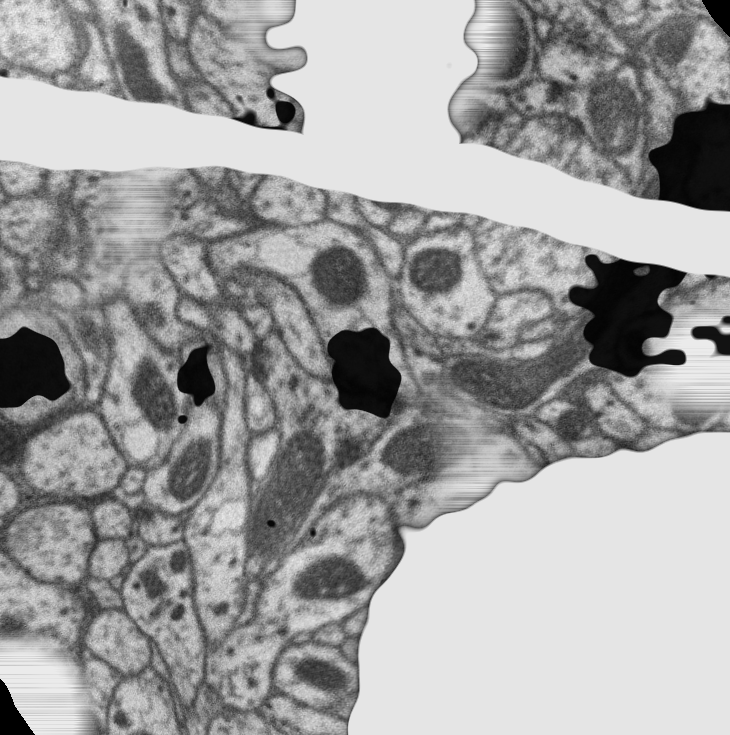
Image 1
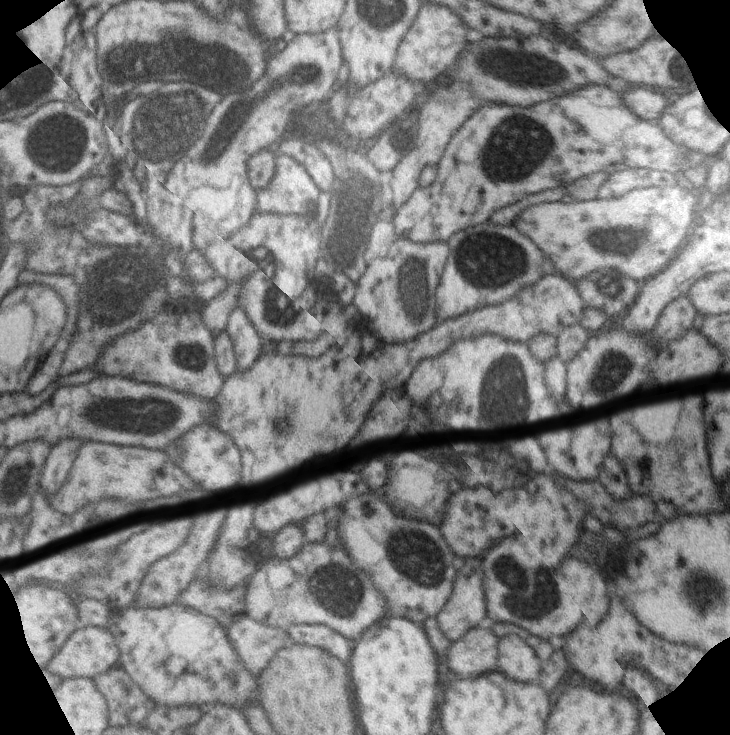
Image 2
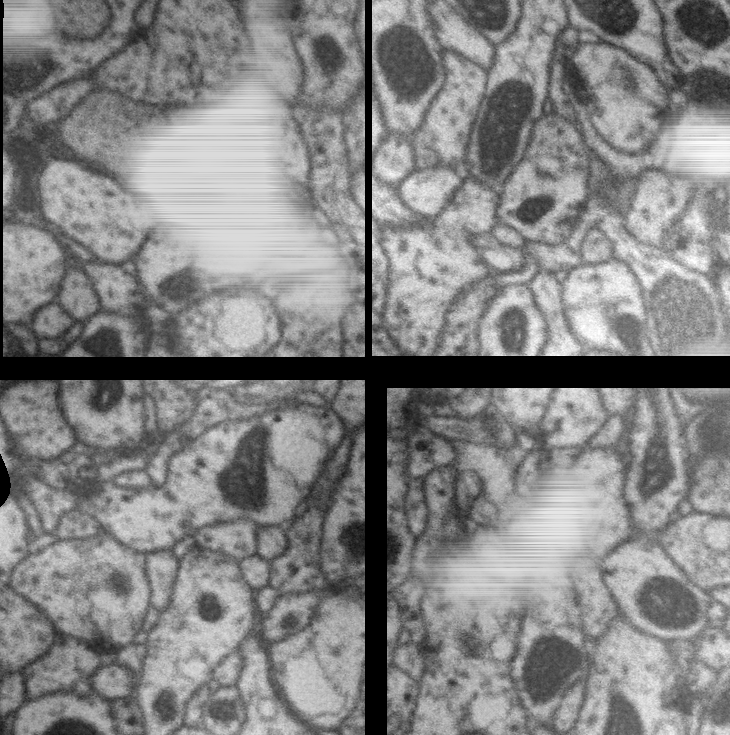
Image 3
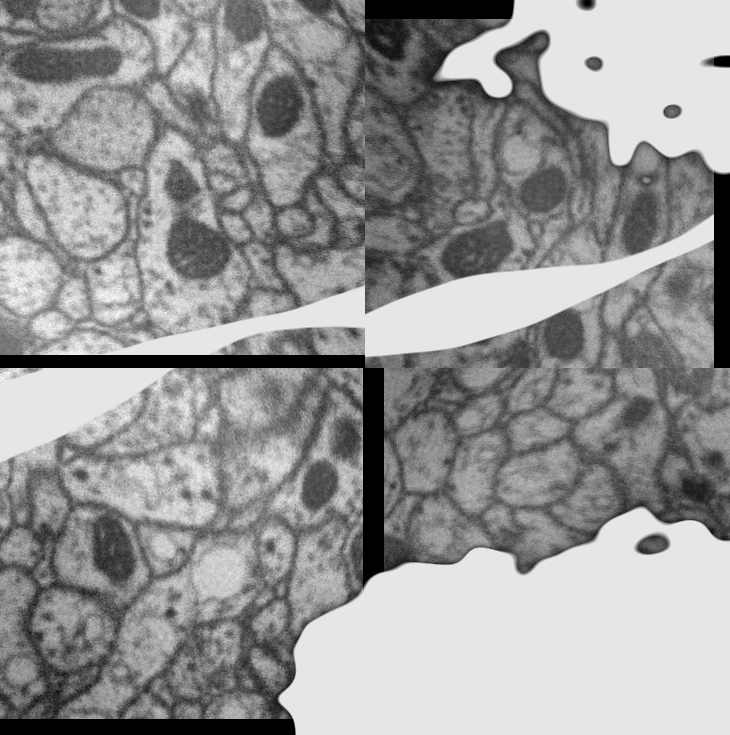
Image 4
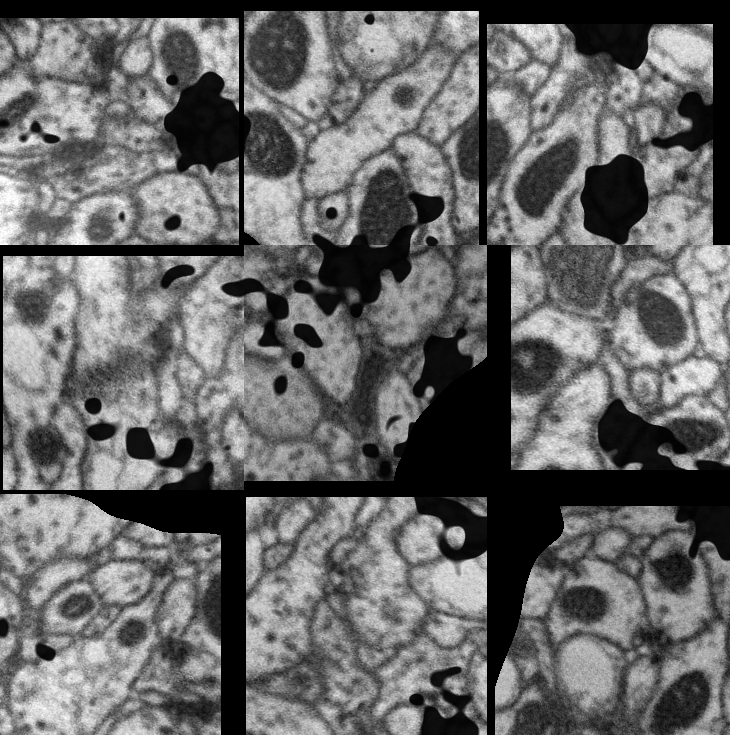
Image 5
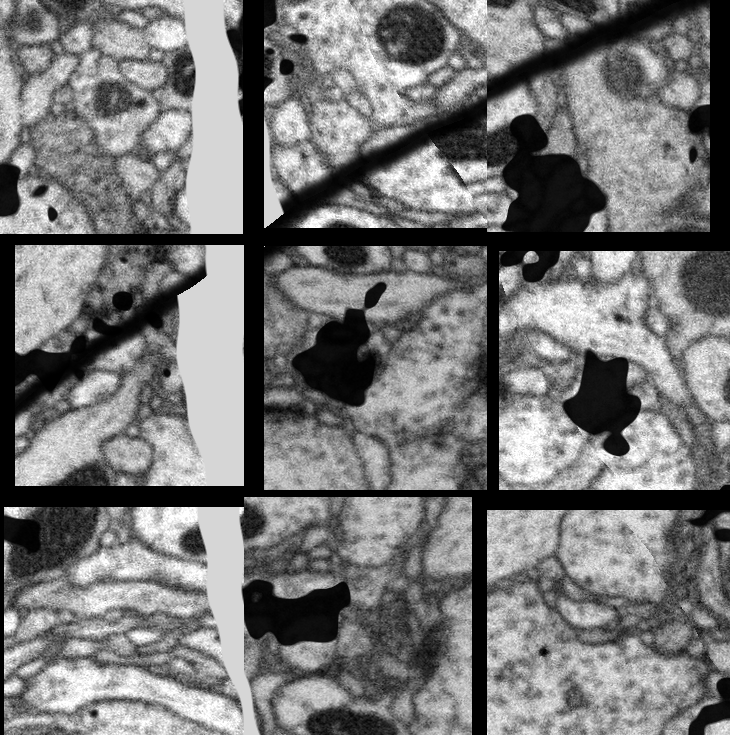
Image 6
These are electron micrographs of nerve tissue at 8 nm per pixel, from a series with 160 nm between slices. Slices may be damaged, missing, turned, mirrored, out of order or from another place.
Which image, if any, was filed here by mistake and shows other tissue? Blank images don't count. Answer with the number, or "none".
6

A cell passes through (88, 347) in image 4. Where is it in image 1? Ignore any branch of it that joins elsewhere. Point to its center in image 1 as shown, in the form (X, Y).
(114, 636)

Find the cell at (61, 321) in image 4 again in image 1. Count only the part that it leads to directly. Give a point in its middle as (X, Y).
(109, 560)

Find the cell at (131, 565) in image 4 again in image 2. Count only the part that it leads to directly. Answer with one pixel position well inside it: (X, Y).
(658, 418)

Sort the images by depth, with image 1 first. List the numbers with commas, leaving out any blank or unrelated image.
1, 2, 3, 5, 4

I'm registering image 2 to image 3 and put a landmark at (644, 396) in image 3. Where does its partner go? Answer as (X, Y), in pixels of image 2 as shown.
(230, 144)

